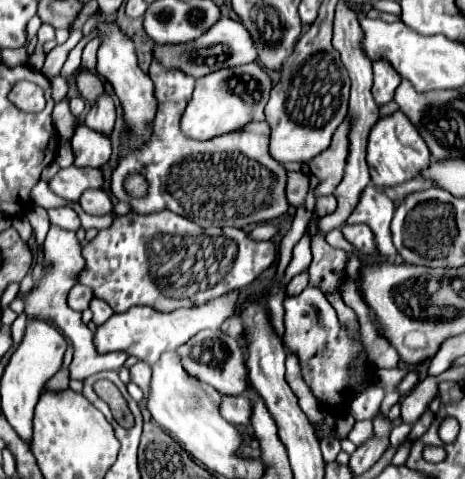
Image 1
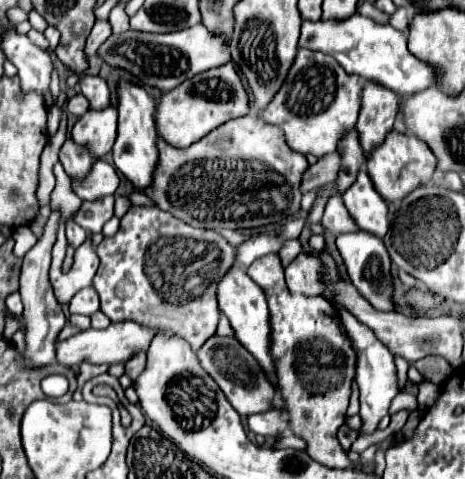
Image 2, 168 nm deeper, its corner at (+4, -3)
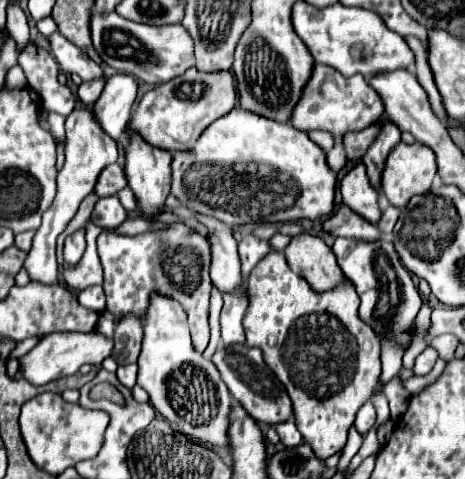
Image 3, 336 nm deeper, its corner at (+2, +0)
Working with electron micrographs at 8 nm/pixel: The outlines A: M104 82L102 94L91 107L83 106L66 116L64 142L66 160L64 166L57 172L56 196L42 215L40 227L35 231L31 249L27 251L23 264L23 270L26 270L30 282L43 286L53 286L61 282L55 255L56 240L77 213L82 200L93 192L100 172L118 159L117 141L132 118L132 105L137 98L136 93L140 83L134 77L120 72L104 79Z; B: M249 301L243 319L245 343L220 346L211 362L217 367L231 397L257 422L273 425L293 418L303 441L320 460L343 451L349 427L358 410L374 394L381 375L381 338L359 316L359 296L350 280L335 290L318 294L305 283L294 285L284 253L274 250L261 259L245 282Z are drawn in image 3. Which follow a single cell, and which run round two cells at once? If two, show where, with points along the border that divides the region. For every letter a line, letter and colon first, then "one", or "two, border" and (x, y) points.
A: two, border (91, 107), (90, 111), (93, 114), (94, 121), (116, 142)
B: two, border (245, 341), (249, 346), (254, 346), (261, 351), (265, 364), (287, 392), (293, 417)

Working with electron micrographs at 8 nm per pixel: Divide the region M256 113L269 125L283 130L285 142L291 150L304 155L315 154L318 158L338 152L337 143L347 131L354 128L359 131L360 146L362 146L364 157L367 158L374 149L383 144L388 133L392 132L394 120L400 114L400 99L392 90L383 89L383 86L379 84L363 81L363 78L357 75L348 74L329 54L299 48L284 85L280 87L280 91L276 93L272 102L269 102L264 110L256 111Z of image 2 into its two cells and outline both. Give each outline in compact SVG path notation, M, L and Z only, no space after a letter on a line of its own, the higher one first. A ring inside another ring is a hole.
M299 48L284 85L280 87L280 91L276 93L272 102L269 102L264 110L256 111L256 113L269 125L283 130L285 142L291 150L304 155L315 154L320 158L326 154L338 152L337 143L340 142L341 137L355 127L358 115L360 115L361 94L363 94L364 86L363 78L348 74L329 54Z
M365 81L361 94L361 110L354 129L359 131L360 146L364 157L380 144L383 144L388 133L392 132L394 120L400 114L400 99L392 90L374 82Z

